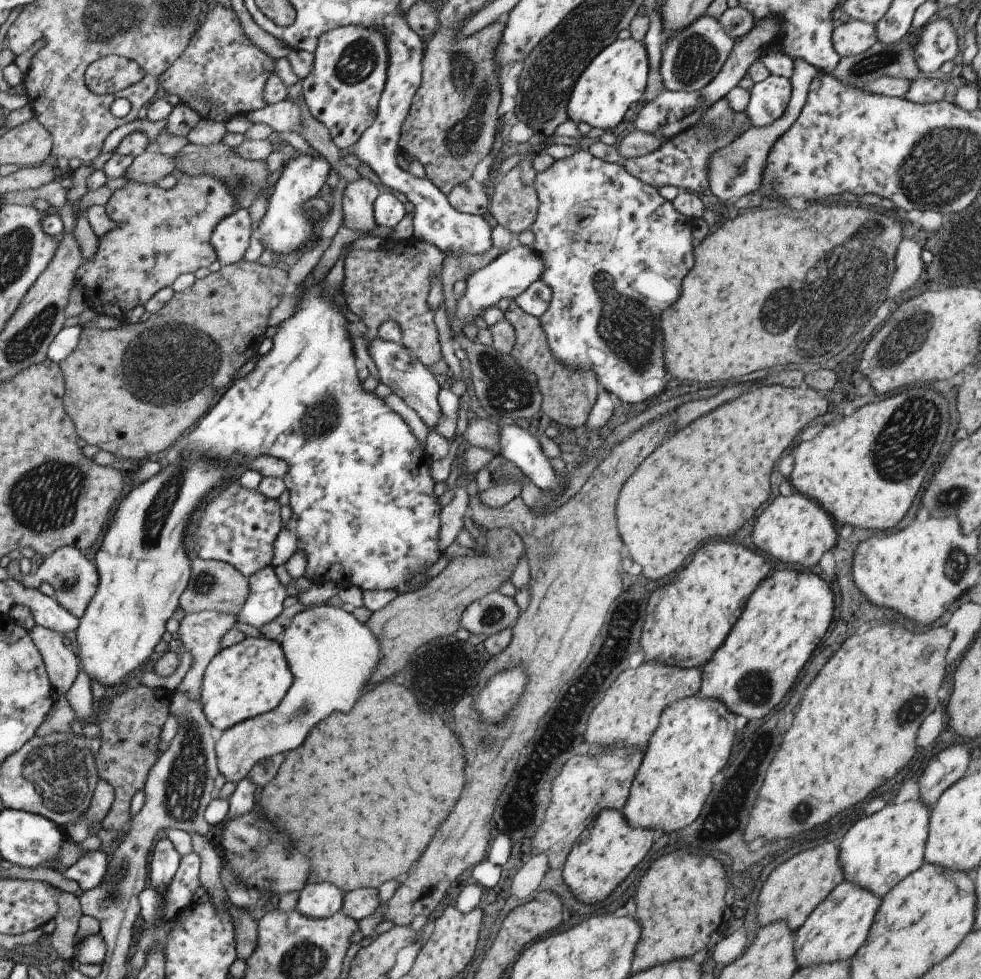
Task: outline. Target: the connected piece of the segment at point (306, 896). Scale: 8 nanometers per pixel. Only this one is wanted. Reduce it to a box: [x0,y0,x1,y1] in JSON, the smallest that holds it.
[295,882,343,919]

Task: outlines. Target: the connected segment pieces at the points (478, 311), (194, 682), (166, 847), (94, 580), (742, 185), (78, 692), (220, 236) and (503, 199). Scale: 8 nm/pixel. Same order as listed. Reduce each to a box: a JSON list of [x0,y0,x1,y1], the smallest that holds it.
[[448,245,544,340],[173,611,236,700],[149,839,180,891],[19,545,98,619],[707,58,818,207],[65,670,95,723],[209,208,255,265],[487,155,538,234]]

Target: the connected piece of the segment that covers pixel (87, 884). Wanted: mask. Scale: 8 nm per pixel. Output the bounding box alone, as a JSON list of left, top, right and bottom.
[62,850,107,891]

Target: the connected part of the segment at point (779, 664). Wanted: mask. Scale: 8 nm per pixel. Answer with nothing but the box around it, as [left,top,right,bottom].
[695,570,833,720]

